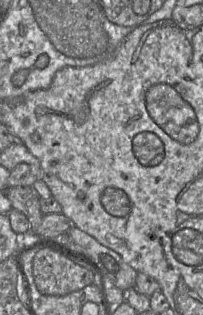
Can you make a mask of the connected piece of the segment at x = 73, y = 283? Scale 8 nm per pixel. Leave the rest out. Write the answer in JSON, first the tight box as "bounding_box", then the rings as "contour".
{"bounding_box":[33,247,94,296],"contour":[[[49,247],[35,248],[33,275],[41,294],[64,296],[94,282],[92,272],[67,256]]]}

